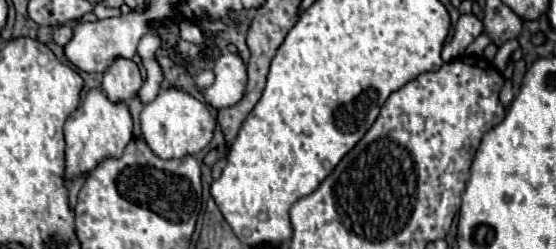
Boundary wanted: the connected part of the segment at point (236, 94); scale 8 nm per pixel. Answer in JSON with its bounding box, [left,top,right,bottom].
[203,53,247,109]

